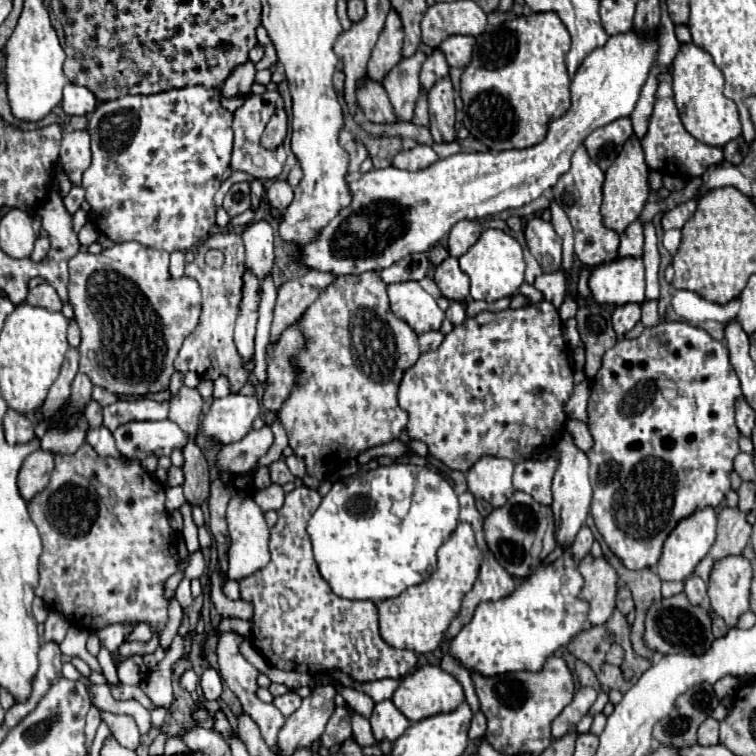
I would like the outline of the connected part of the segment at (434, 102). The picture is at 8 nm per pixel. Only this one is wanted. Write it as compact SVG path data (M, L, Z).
M449 77L439 79L429 89L429 115L431 115L431 135L437 143L455 139L455 103L453 85Z

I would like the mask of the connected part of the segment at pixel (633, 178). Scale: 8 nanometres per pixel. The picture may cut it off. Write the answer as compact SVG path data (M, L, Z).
M631 135L627 139L627 143L623 145L623 151L617 155L613 165L605 173L601 213L603 213L603 219L605 219L607 227L611 227L617 233L623 233L633 221L639 219L639 215L641 215L641 211L647 203L647 197L649 197L647 175L649 175L649 167L647 167L645 157L643 157L641 141L635 135Z

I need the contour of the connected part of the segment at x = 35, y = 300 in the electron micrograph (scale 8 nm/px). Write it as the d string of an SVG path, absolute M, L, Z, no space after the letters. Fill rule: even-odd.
M41 283L35 289L29 289L27 303L33 305L33 307L49 309L49 311L61 311L61 305L63 305L59 295L57 295L57 291L47 283Z

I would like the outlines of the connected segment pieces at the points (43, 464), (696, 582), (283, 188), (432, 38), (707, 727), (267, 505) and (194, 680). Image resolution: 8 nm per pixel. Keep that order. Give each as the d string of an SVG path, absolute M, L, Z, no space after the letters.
M43 449L33 451L23 461L23 467L21 467L19 479L17 479L17 487L19 487L19 493L23 495L23 499L27 499L27 503L39 491L43 491L43 487L47 487L51 467L53 467L53 453L43 451Z
M693 573L685 579L685 593L693 605L703 605L707 599L707 583Z
M275 181L269 189L267 189L267 199L271 203L271 207L279 209L281 213L289 207L289 203L293 201L293 189L289 187L287 181Z
M475 1L435 3L427 9L421 31L429 47L439 47L449 35L479 35L487 25L487 15Z
M707 717L699 727L699 745L717 745L719 743L719 721Z
M263 489L263 491L253 491L253 499L255 503L261 507L263 513L267 513L269 509L275 509L279 511L283 507L283 489L275 489L275 497L269 493L269 489Z
M187 669L187 671L179 677L181 689L185 689L185 691L189 691L189 693L193 693L193 691L197 689L197 683L199 683L199 677L193 673L193 669Z

